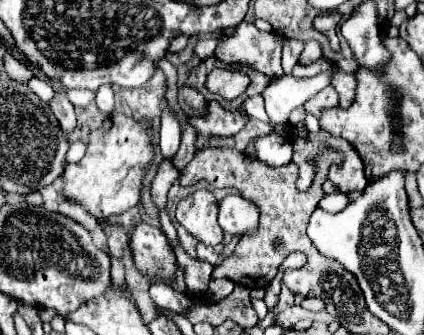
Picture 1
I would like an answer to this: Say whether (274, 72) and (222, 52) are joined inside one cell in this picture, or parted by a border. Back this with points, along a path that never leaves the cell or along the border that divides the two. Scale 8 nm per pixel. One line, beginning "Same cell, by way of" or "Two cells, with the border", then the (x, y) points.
Same cell, by way of (261, 60)

